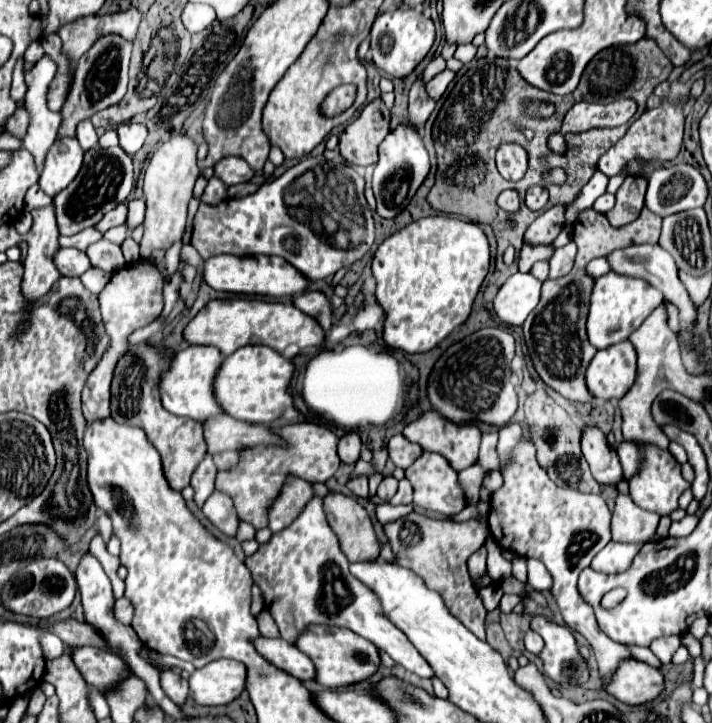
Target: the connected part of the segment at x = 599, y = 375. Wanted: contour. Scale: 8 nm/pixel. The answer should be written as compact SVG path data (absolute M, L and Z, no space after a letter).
M630 341L610 345L594 355L586 371L586 385L594 397L620 399L634 383L636 351Z

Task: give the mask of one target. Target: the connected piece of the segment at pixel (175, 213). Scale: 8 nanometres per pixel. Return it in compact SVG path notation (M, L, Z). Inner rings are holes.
M186 135L170 137L152 155L144 175L146 217L142 223L144 237L140 241L140 255L150 255L154 249L168 251L176 241L182 241L182 235L186 231L188 203L198 177L200 177L200 169L196 161L196 143Z

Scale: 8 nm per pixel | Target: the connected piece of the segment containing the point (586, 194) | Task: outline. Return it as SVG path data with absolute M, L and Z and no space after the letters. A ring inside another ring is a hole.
M596 171L596 173L592 175L592 179L584 185L582 193L578 195L578 199L576 199L572 205L568 205L568 209L566 209L566 223L568 223L568 225L574 223L574 219L578 217L578 213L582 213L584 209L592 207L592 203L594 203L600 195L606 193L608 181L610 181L608 175L604 175L604 173L600 173L600 171Z

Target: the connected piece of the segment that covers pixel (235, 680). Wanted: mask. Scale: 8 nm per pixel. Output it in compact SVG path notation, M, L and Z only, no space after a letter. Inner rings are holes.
M218 659L196 669L190 679L190 699L198 705L226 705L244 689L246 667L232 659Z

